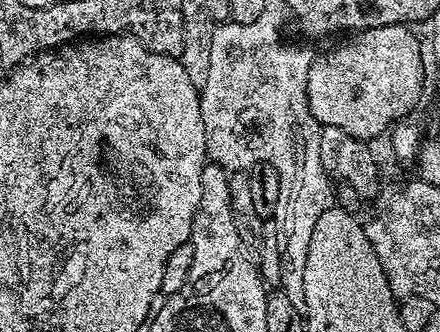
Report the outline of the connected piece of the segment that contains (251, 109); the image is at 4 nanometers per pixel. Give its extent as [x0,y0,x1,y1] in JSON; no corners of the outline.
[199,19,333,261]

